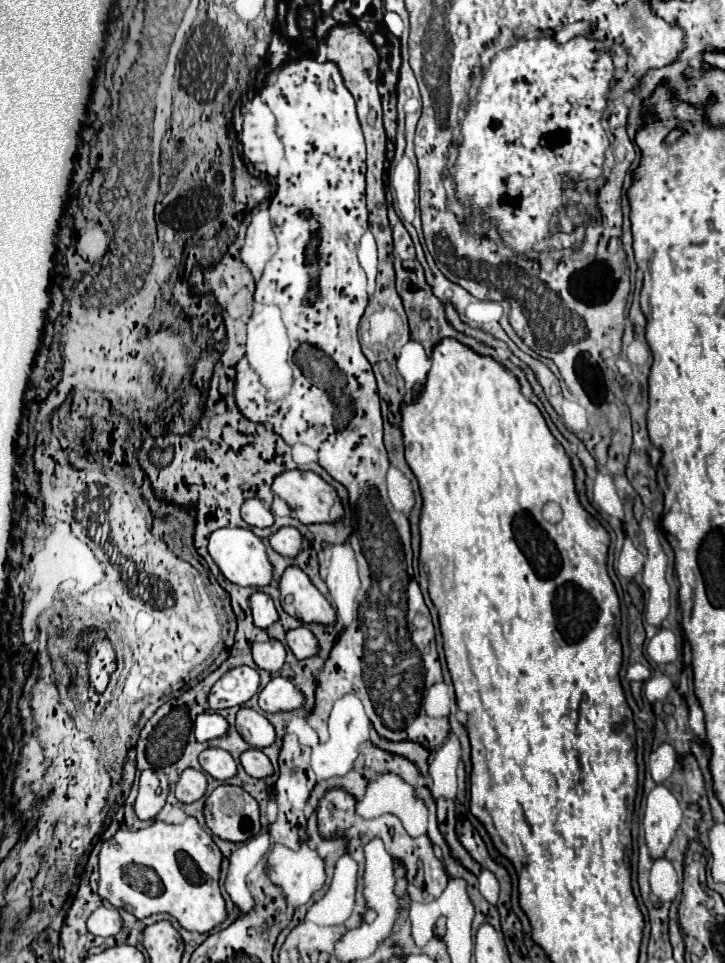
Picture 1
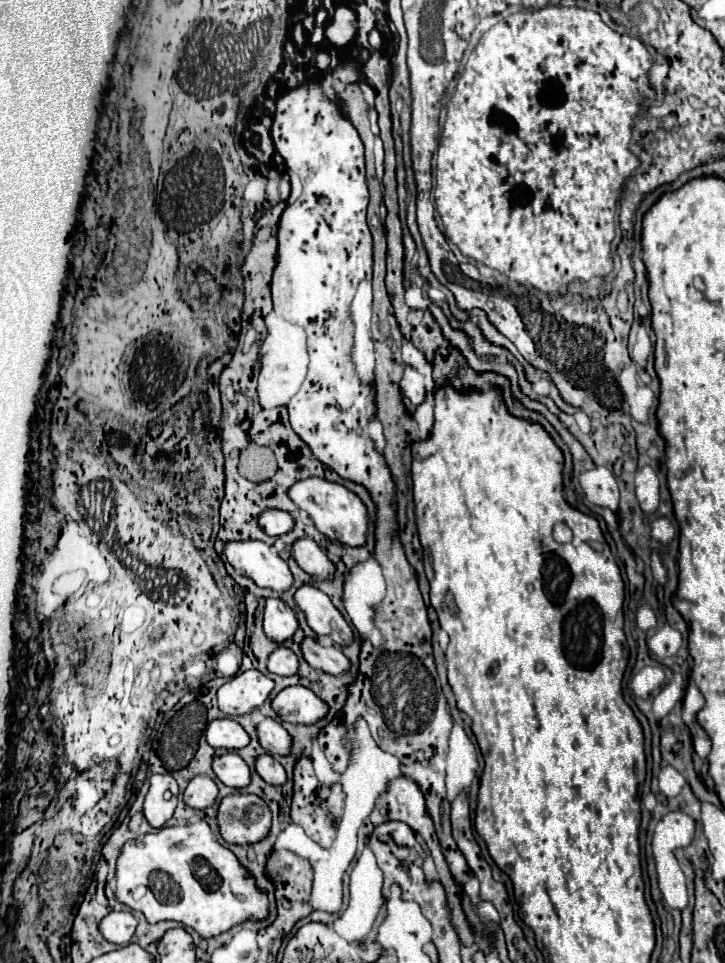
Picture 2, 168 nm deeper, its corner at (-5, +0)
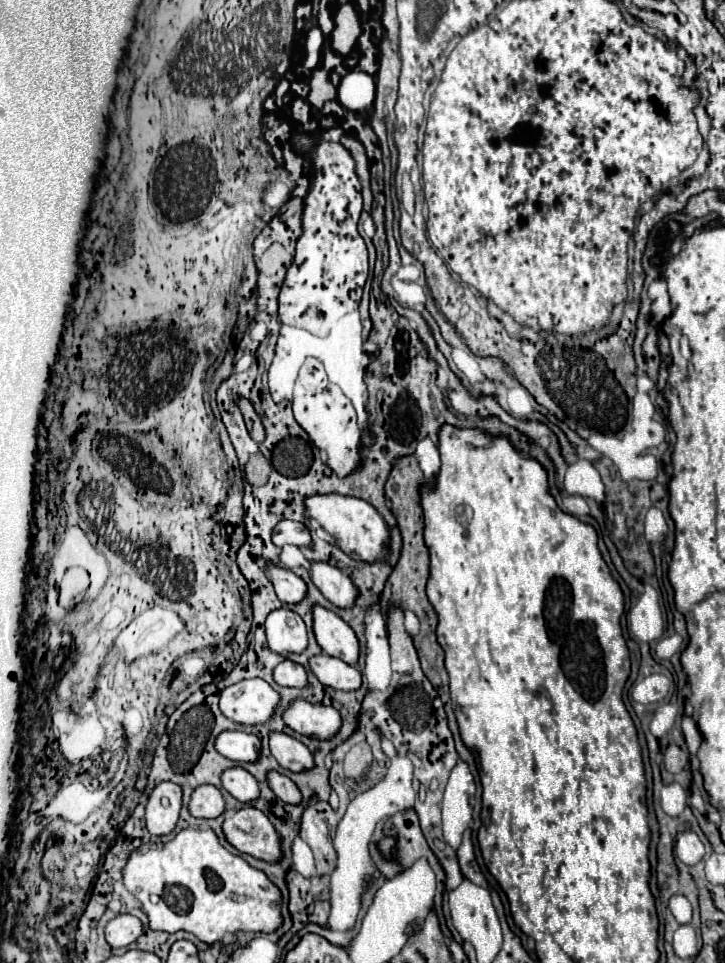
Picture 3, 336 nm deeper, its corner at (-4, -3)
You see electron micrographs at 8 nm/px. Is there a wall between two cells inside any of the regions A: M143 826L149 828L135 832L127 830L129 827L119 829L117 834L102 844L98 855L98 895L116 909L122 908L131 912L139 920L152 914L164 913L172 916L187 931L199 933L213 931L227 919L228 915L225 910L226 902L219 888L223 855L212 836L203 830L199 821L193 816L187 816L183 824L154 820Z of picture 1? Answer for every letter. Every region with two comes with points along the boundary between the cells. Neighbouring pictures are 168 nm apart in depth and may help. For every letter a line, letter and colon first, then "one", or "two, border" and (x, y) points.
A: one

